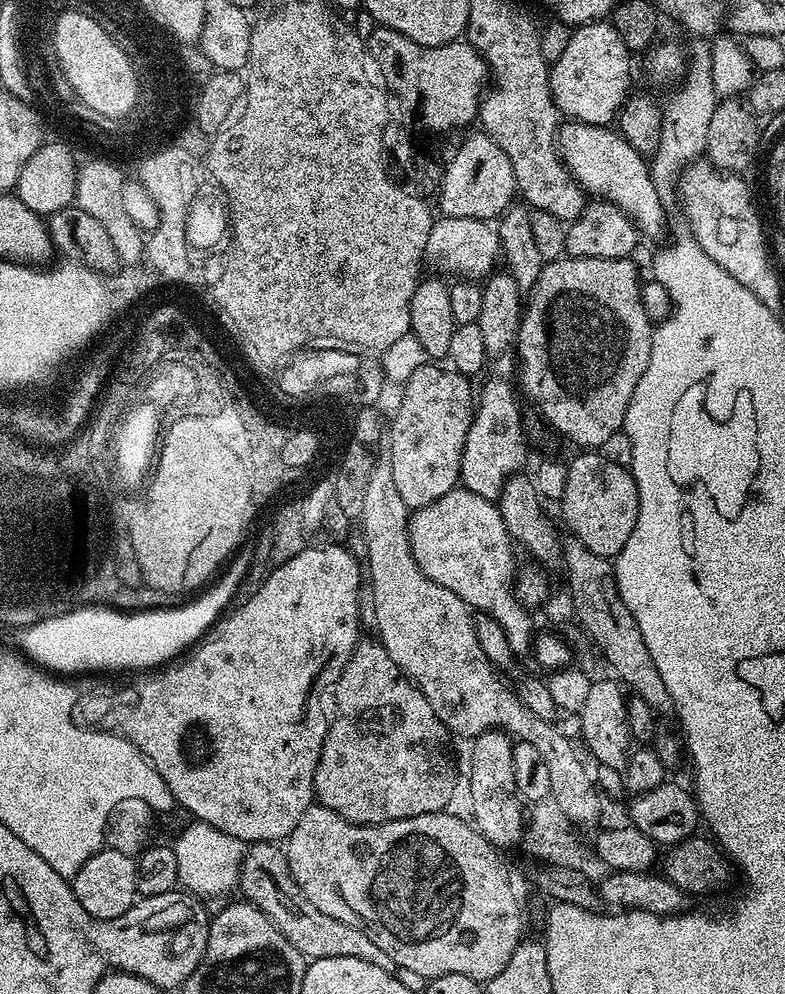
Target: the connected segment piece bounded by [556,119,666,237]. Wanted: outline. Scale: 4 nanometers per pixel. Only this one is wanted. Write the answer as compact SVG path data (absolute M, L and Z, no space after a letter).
M573 119L564 123L559 125L556 133L556 146L560 161L576 183L589 197L617 204L631 218L641 237L658 235L664 228L666 205L660 200L660 189L650 171L649 161L611 127L583 124L581 120Z

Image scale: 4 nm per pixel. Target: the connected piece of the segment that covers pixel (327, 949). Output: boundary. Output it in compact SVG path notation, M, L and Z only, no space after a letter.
M256 842L245 851L240 864L239 890L244 895L241 897L258 910L262 910L262 914L266 914L270 918L270 922L274 922L274 926L278 926L278 930L282 930L282 934L286 934L290 946L294 946L294 950L298 950L309 961L322 958L362 958L362 962L370 962L370 966L378 966L390 973L397 971L394 958L390 958L390 954L386 954L386 950L381 950L377 944L370 942L370 938L366 938L362 928L355 928L346 922L338 922L338 918L330 918L330 914L322 914L322 910L318 910L314 906L314 902L310 902L310 898L306 898L306 894L302 894L298 882L294 882L294 878L290 874L287 851L279 843Z

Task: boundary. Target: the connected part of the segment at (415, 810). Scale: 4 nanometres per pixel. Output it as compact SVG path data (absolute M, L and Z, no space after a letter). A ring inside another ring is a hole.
M361 639L353 650L352 656L346 662L335 685L336 691L336 716L331 717L328 725L328 733L322 746L322 754L318 758L318 766L314 774L314 796L319 803L334 810L342 818L346 818L352 824L384 824L387 820L401 820L402 818L414 818L418 814L430 814L431 812L443 812L449 807L452 800L452 791L456 788L456 768L452 765L452 748L448 745L450 733L444 727L443 722L431 708L430 702L423 696L422 690L409 679L407 673L395 664L393 658L384 649L379 639Z

